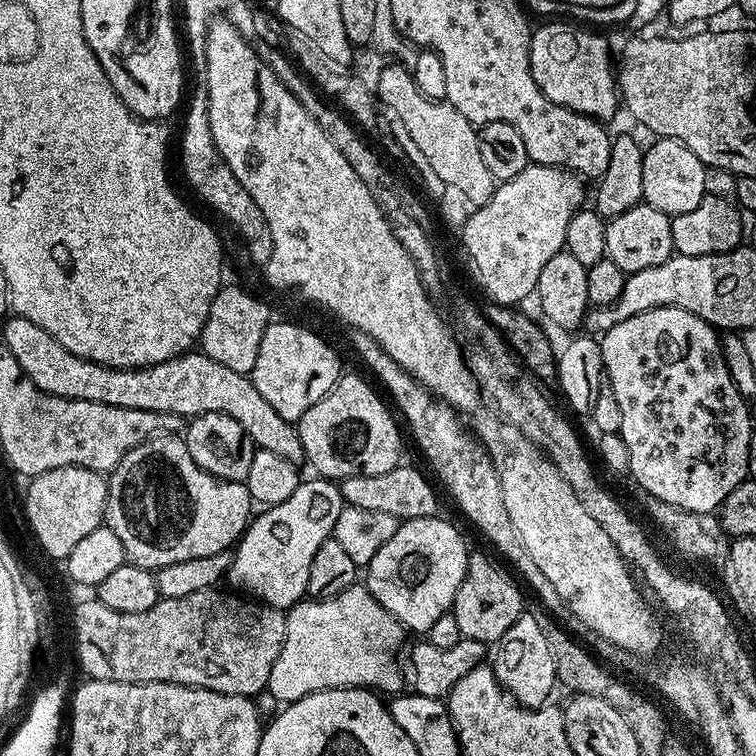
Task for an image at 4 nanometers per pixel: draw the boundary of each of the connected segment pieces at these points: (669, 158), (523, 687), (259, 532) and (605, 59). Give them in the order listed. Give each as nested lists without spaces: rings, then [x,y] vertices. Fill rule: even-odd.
[[[656,138],[652,145],[644,148],[644,161],[642,162],[642,190],[643,203],[654,206],[654,210],[662,210],[667,216],[686,214],[686,210],[694,210],[698,202],[706,195],[704,188],[708,184],[709,173],[706,166],[682,142]]]
[[[532,614],[520,615],[518,622],[514,622],[514,626],[510,626],[510,630],[506,630],[506,634],[502,634],[502,638],[499,640],[498,647],[495,651],[496,650],[496,661],[491,661],[490,667],[492,671],[496,673],[497,682],[499,682],[522,707],[542,708],[553,699],[552,691],[558,688],[554,650],[550,650],[549,643],[546,642],[546,637],[542,632],[542,627]]]
[[[327,478],[315,479],[305,479],[286,502],[265,507],[261,516],[251,517],[232,552],[226,577],[237,593],[281,610],[288,610],[305,599],[310,562],[314,562],[318,546],[332,536],[338,514],[346,507],[339,483]]]
[[[544,22],[541,28],[537,27],[532,34],[532,45],[530,46],[530,66],[534,74],[534,82],[538,82],[538,86],[542,90],[542,94],[546,94],[546,98],[550,98],[550,102],[554,102],[558,106],[568,108],[572,112],[581,112],[583,116],[592,116],[601,122],[608,122],[608,119],[616,112],[616,104],[618,108],[618,76],[614,71],[614,52],[608,49],[608,44],[596,32],[587,32],[589,30],[584,26],[577,26],[572,22],[564,22],[566,24],[550,24],[554,22]]]

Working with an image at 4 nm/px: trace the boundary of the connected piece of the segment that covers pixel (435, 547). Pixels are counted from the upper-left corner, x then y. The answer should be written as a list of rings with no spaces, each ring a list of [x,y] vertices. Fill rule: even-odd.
[[[441,516],[415,517],[401,522],[398,530],[394,530],[394,538],[366,566],[369,594],[409,633],[426,634],[438,618],[451,613],[458,586],[466,578],[470,547],[463,534]]]

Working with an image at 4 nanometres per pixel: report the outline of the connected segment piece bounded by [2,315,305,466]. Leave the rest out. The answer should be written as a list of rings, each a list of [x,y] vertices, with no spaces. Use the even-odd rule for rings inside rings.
[[[13,315],[11,319],[4,324],[2,343],[14,358],[18,358],[18,366],[24,371],[24,376],[30,378],[40,392],[67,400],[122,406],[126,410],[150,410],[163,417],[191,418],[215,412],[226,414],[246,430],[259,451],[278,454],[278,458],[286,458],[286,462],[297,466],[305,463],[299,427],[282,418],[282,414],[278,414],[278,410],[258,394],[245,373],[221,366],[205,352],[189,350],[183,356],[151,364],[148,368],[107,368],[66,350],[58,338],[46,334],[42,326],[34,326],[34,322],[24,316]]]

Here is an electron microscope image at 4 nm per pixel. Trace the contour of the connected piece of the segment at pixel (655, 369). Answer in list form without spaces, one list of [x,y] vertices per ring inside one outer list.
[[[651,308],[649,312],[634,314],[634,318],[626,318],[626,322],[618,322],[608,332],[599,337],[600,353],[604,363],[604,374],[614,386],[614,398],[618,402],[618,410],[622,410],[622,426],[619,434],[626,442],[626,450],[630,450],[630,466],[628,472],[644,487],[643,491],[649,496],[662,502],[670,502],[670,506],[678,506],[691,512],[715,513],[724,500],[734,490],[748,479],[748,459],[750,458],[750,438],[754,435],[752,416],[748,413],[749,401],[734,386],[734,378],[730,378],[730,370],[726,370],[726,362],[722,358],[720,336],[702,318],[690,314],[681,308]]]

